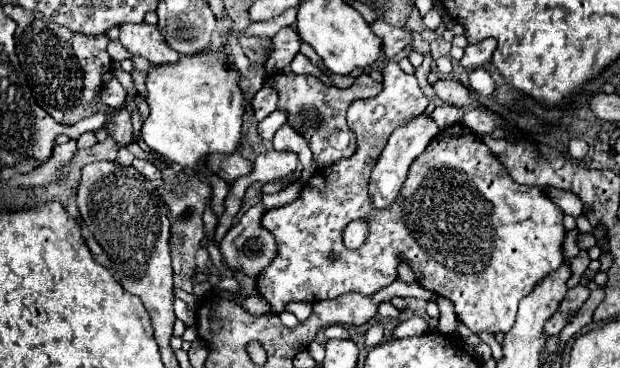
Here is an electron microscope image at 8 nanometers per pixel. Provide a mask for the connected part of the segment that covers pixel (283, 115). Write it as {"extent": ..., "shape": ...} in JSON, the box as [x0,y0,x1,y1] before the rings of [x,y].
{"extent":[259,110,287,140],"shape":[[[275,110],[271,116],[267,116],[267,118],[263,118],[263,120],[259,122],[259,136],[261,136],[263,140],[273,140],[275,132],[277,132],[285,122],[287,122],[287,112],[285,112],[285,110]]]}

